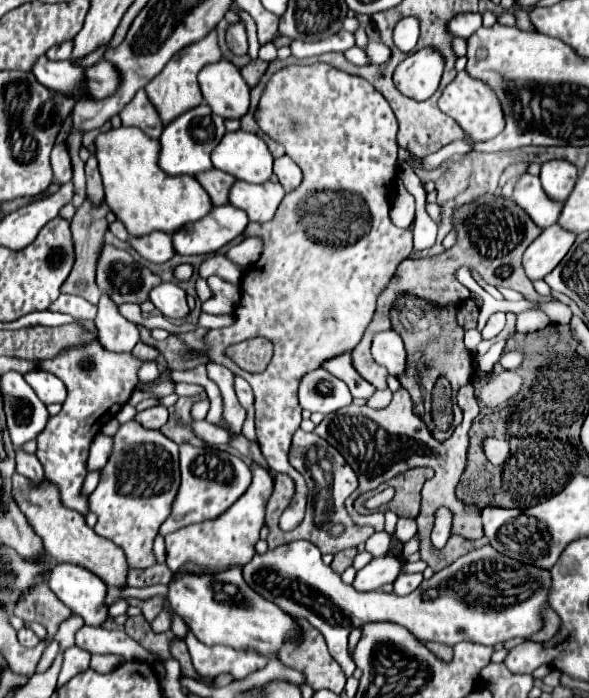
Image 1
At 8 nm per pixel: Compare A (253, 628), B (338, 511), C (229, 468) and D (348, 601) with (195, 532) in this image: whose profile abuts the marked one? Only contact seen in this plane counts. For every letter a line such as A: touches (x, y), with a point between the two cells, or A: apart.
A: touches (223, 569)
B: touches (267, 501)
C: touches (220, 514)
D: touches (249, 561)

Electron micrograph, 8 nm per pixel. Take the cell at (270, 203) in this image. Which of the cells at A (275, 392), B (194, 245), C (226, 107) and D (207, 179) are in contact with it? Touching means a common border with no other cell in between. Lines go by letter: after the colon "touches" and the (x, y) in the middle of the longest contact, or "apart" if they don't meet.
A: touches (274, 214)
B: touches (240, 209)
C: apart
D: touches (228, 191)

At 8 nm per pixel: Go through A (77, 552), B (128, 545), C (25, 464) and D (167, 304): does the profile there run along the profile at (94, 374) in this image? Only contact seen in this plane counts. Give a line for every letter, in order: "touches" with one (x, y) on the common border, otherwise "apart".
A: touches (60, 498)
B: touches (87, 504)
C: touches (41, 464)
D: apart

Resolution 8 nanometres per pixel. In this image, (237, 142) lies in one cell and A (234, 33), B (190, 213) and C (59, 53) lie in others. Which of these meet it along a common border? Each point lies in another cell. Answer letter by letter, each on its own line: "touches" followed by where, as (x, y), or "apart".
A: apart
B: apart
C: apart

